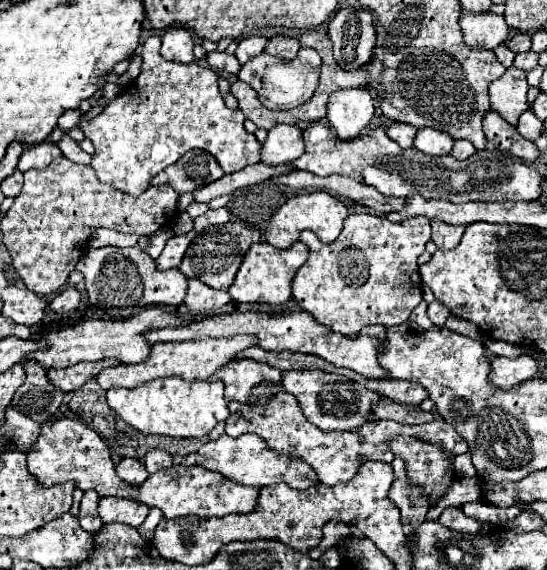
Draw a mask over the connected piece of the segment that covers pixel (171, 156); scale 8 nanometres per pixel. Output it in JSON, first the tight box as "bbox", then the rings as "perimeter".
{"bbox":[79,35,261,195],"perimeter":[[[151,35],[143,43],[141,57],[143,65],[135,83],[127,91],[123,91],[115,101],[111,101],[99,117],[95,117],[89,123],[85,123],[83,119],[79,121],[79,127],[83,129],[85,137],[91,139],[95,145],[91,167],[103,183],[113,185],[115,189],[129,195],[141,195],[159,171],[163,171],[165,167],[175,163],[183,153],[195,147],[209,151],[225,173],[233,173],[243,169],[245,165],[259,163],[261,145],[253,133],[245,131],[245,115],[241,111],[231,111],[225,105],[217,87],[217,71],[201,67],[199,63],[173,63],[163,59],[159,55],[159,35]]]}

